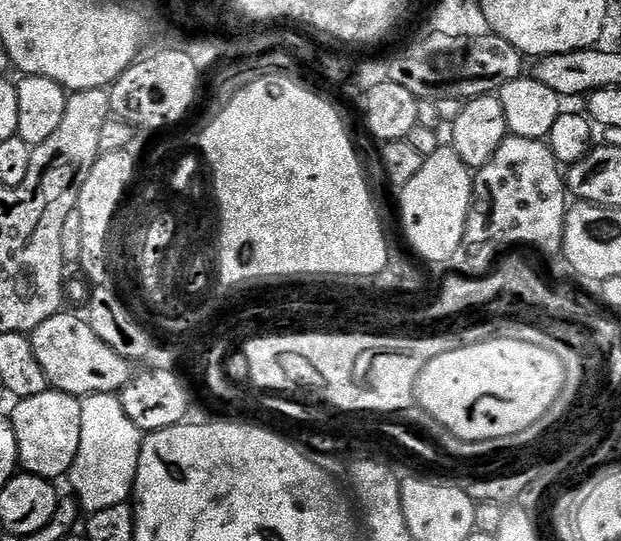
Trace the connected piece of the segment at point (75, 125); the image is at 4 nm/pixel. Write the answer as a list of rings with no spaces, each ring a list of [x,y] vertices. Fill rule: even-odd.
[[[92,88],[91,90],[75,90],[67,97],[64,108],[64,120],[60,120],[60,128],[44,140],[44,144],[33,147],[30,175],[40,176],[44,170],[50,168],[68,168],[72,174],[66,182],[66,192],[72,196],[80,196],[82,182],[88,180],[88,172],[92,172],[92,164],[98,159],[98,145],[100,144],[100,128],[112,117],[110,113],[110,91],[106,88]]]

